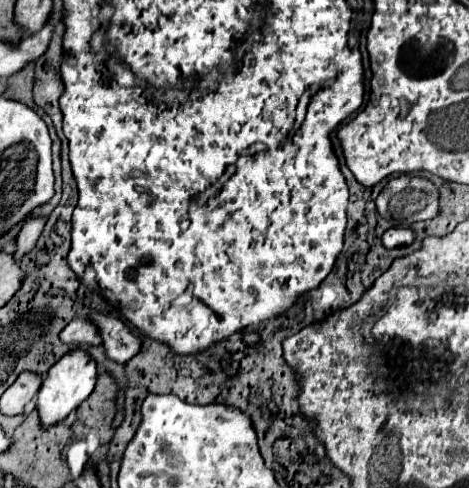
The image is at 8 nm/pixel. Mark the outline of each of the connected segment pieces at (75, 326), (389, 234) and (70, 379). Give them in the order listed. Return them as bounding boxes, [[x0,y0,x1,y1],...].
[[59,319,99,347],[381,227,413,249],[37,351,97,427]]

